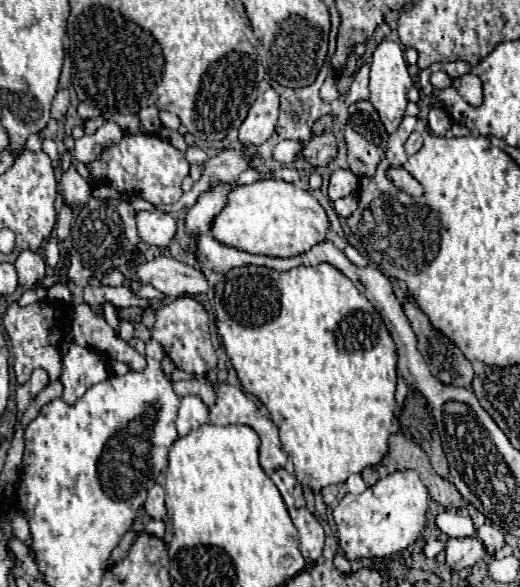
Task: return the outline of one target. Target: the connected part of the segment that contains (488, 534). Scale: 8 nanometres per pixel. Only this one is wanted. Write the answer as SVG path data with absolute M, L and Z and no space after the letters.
M482 525L478 531L476 531L476 535L486 543L486 547L490 547L490 549L496 549L496 547L500 547L502 543L504 543L504 535L500 533L500 531L496 531L492 525Z

